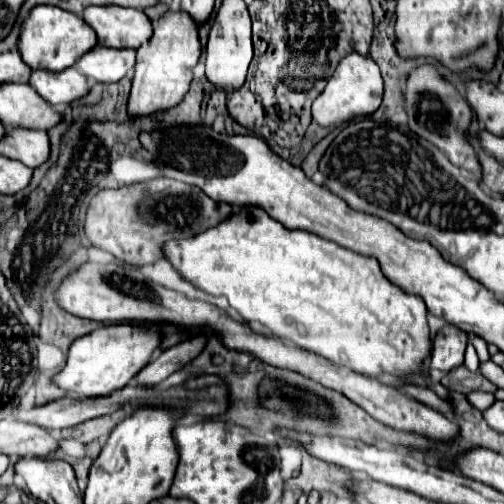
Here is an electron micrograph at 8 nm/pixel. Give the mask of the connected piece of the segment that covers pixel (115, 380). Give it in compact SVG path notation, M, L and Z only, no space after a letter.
M115 324L93 330L87 336L77 338L69 348L65 368L55 376L55 382L67 390L67 394L105 396L129 384L129 380L151 360L153 352L161 344L161 326L157 324Z

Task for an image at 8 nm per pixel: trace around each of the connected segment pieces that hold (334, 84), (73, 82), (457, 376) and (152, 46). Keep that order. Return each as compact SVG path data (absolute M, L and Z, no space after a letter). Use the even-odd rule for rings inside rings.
M351 52L337 64L337 70L329 78L325 90L313 102L313 120L321 126L339 126L355 116L373 114L381 106L381 100L383 100L383 78L379 66L373 62L371 56Z
M75 66L63 72L33 70L29 84L55 108L61 108L71 104L73 100L85 98L91 90L87 76L83 76Z
M459 366L449 372L449 388L469 394L471 390L483 390L483 392L495 392L497 386L491 384L481 372L469 372L465 366Z
M167 12L155 26L153 36L137 50L135 78L131 86L131 96L127 102L127 112L131 118L151 116L155 112L165 112L175 108L193 80L193 68L201 56L199 32L193 20L185 12Z

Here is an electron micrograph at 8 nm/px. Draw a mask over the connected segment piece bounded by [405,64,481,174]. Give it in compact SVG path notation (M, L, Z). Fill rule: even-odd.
M425 64L411 74L411 80L405 90L405 110L409 114L409 128L415 134L423 136L425 140L431 140L431 144L435 144L441 152L445 152L455 166L465 168L467 172L473 172L473 174L481 170L475 148L467 140L467 130L471 124L473 112L469 104L463 100L463 96L457 92L457 88L445 82L443 78L439 78L433 66Z

